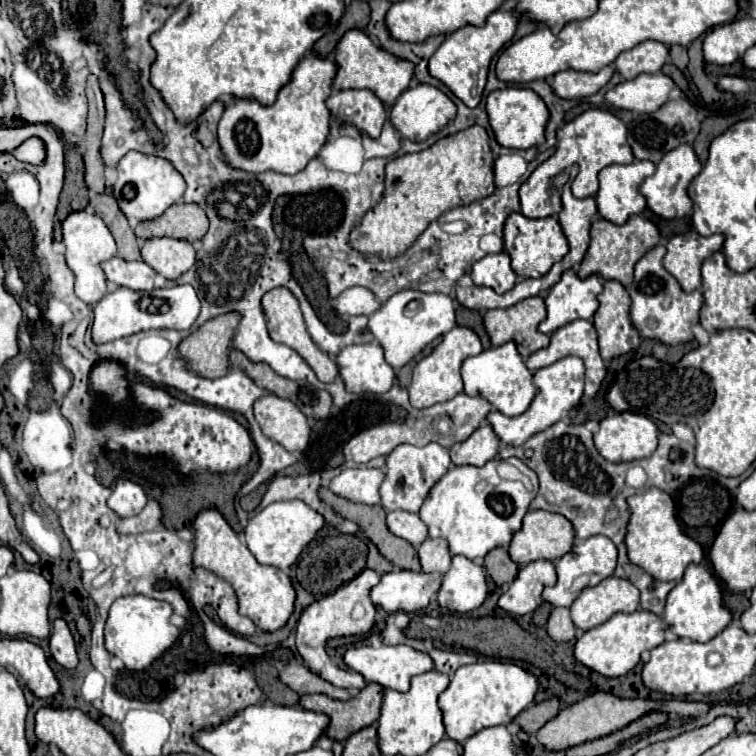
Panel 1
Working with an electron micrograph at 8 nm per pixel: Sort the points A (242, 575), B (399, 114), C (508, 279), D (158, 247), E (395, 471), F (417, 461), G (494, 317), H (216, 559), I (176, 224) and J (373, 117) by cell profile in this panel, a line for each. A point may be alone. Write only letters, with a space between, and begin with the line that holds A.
A H
B
C
D
E F
G
I
J

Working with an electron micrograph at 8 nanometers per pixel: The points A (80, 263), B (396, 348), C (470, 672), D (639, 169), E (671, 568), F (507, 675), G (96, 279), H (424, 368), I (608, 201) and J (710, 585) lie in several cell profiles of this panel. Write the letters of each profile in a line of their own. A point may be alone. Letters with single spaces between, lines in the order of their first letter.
A G
B
C F
D I
E
H
J

